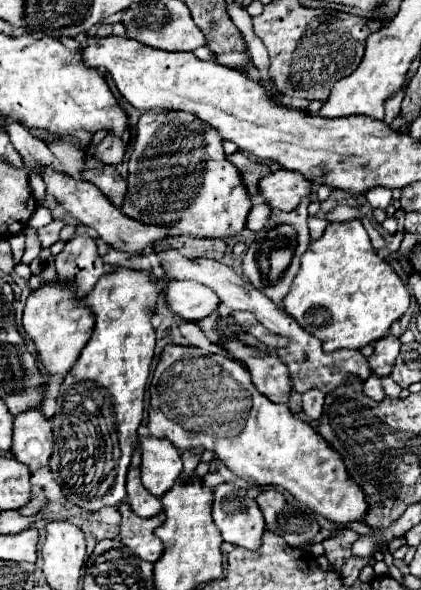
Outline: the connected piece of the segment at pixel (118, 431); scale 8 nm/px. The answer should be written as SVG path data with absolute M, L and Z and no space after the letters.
M115 268L115 272L101 276L95 290L83 298L83 304L87 304L95 314L95 330L91 340L83 348L81 356L77 358L77 362L73 364L73 368L69 370L69 374L61 384L57 396L57 414L51 420L55 446L49 462L53 478L61 486L63 496L71 504L83 510L101 510L105 506L119 506L127 496L125 476L131 464L133 450L139 444L137 428L143 420L143 396L155 350L155 330L151 326L151 314L157 300L163 298L167 306L173 312L181 314L185 320L201 320L211 312L215 312L221 304L219 296L205 284L171 280L169 284L163 284L161 290L157 290L159 286L161 282L153 282L149 272Z

